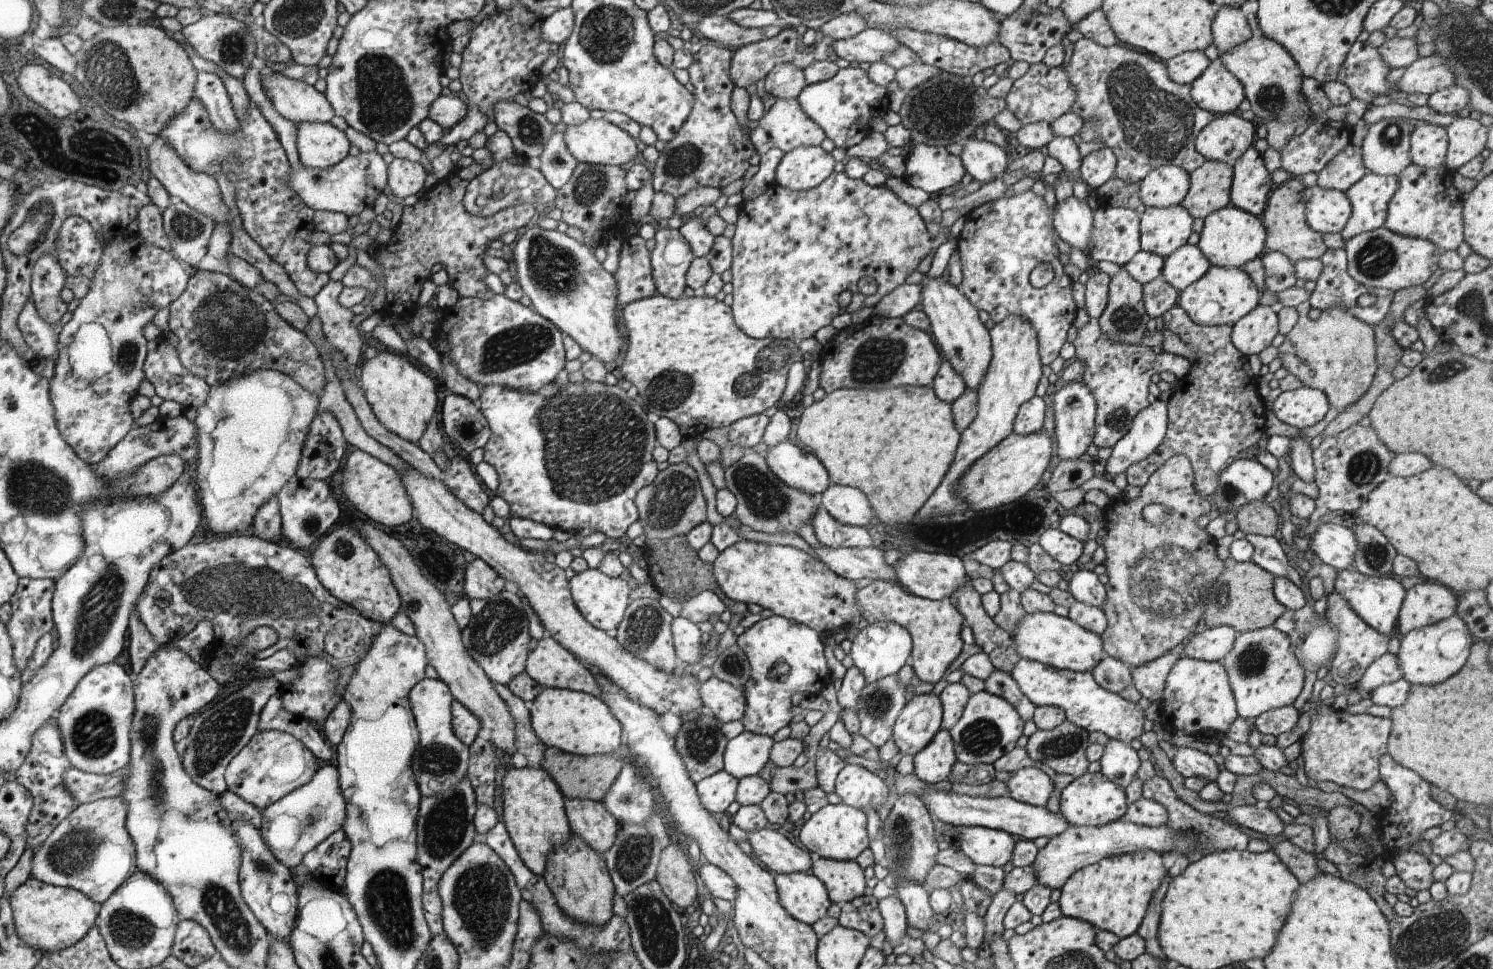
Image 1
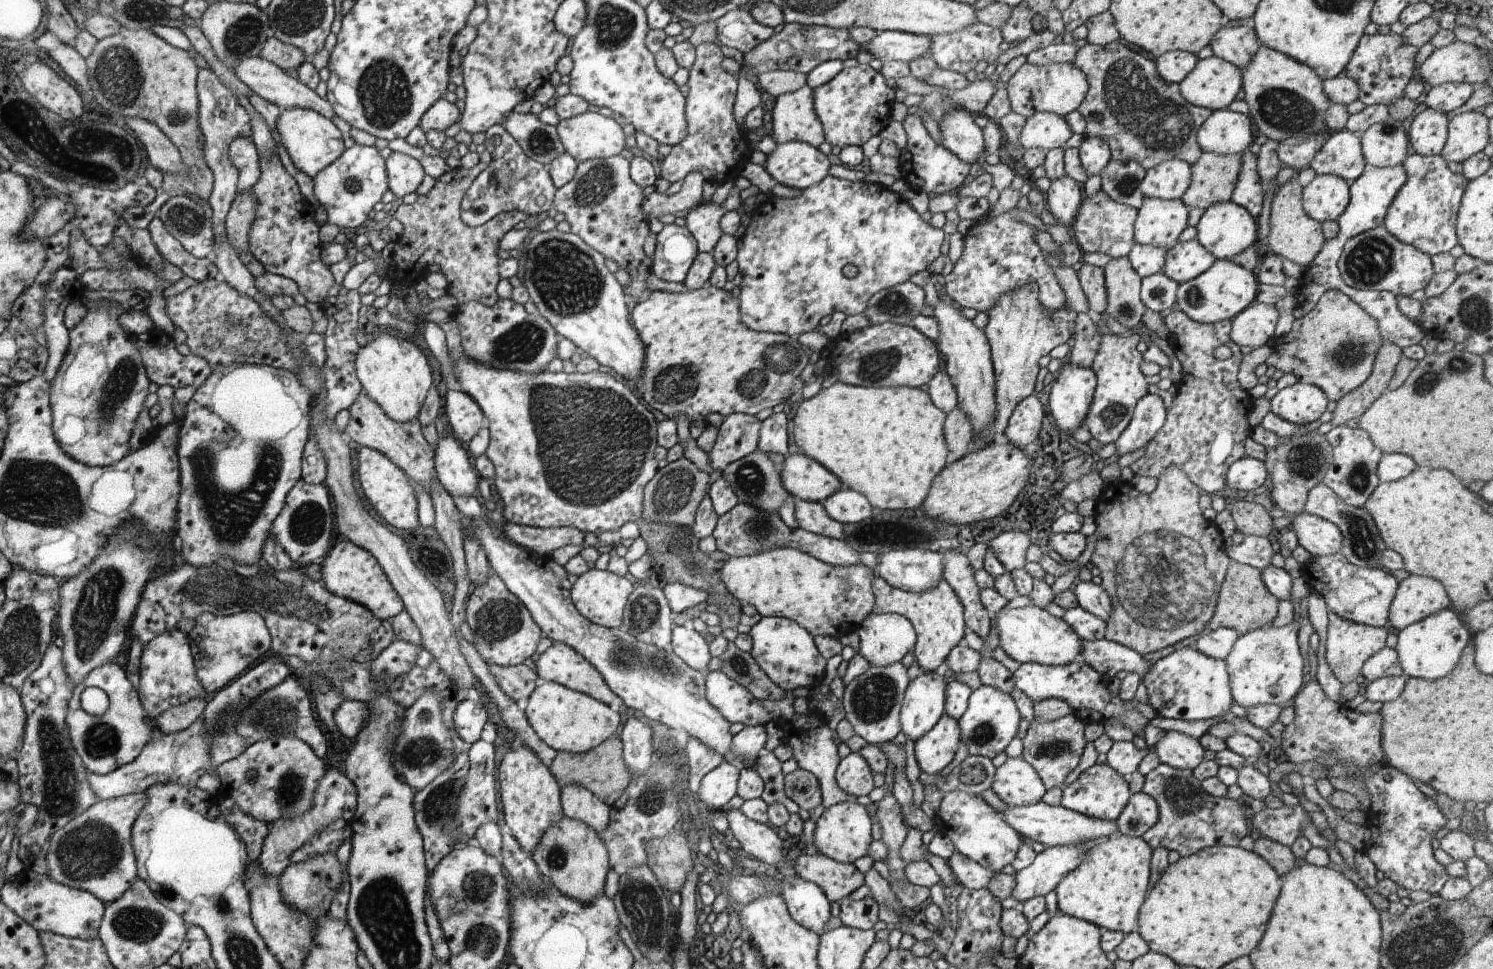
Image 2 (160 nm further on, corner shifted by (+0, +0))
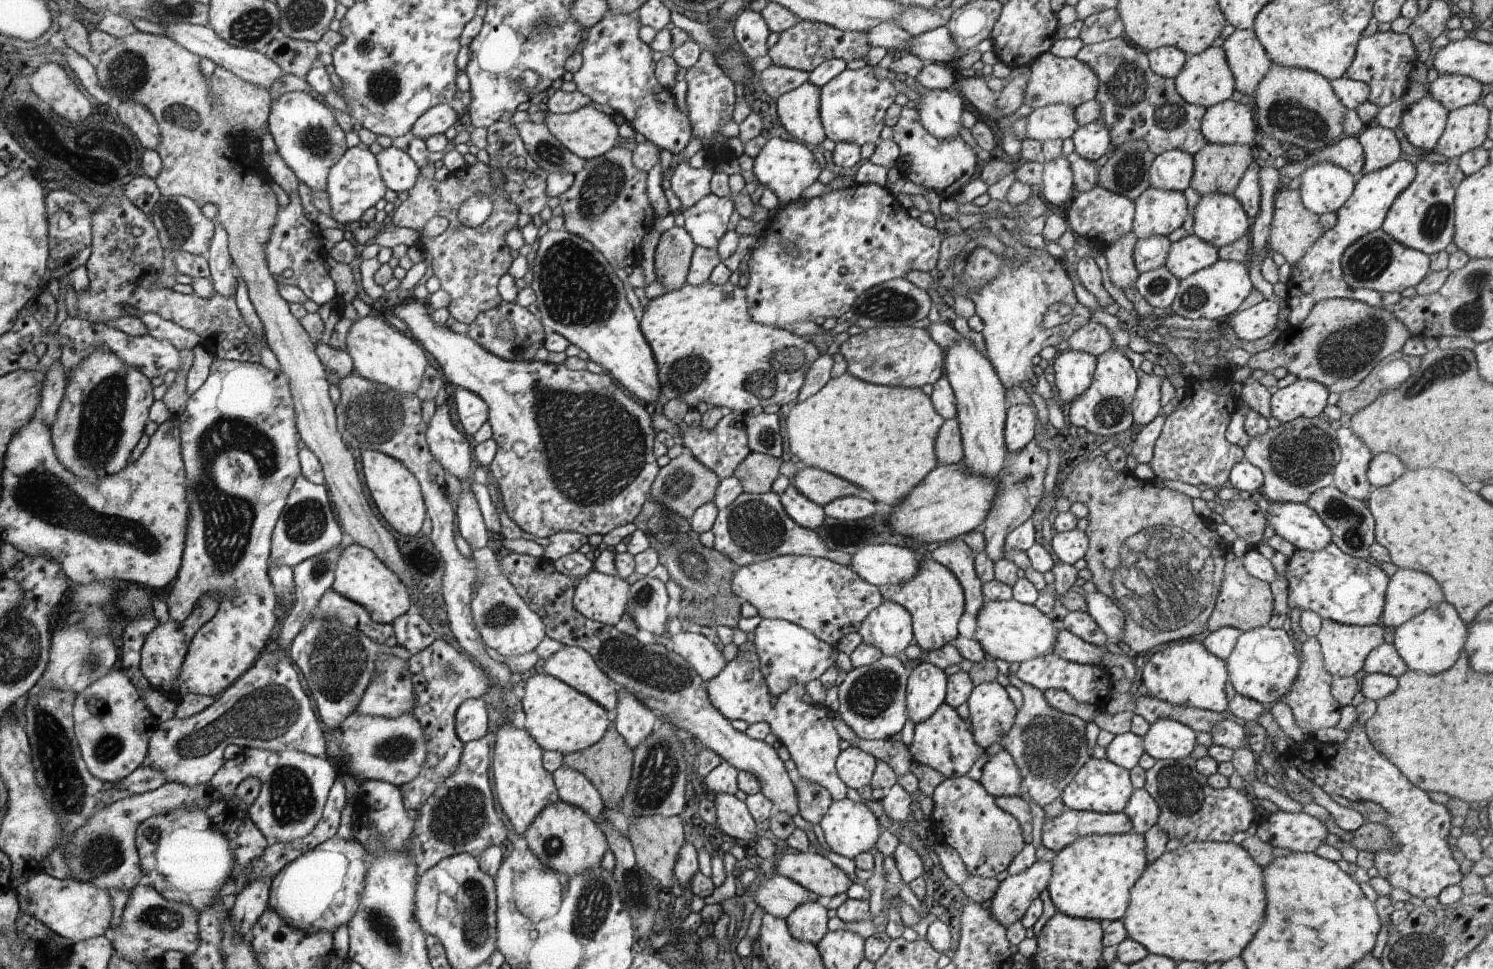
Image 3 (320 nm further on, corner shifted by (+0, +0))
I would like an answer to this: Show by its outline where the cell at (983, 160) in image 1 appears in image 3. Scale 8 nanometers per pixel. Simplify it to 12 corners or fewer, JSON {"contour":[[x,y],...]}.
{"contour":[[954,87],[919,89],[915,110],[937,139],[961,136],[965,105]]}

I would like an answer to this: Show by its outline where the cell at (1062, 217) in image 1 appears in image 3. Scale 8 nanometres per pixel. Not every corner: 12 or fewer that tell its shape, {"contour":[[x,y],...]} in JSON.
{"contour":[[1062,155],[1045,162],[1040,196],[1064,213],[1076,196]]}

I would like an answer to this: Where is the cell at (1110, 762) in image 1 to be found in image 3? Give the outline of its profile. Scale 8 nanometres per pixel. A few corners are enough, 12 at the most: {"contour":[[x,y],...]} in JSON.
{"contour":[[1130,731],[1115,736],[1106,759],[1130,772],[1145,752]]}

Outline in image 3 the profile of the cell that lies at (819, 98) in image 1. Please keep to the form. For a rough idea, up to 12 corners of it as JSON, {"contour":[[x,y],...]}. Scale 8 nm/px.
{"contour":[[872,66],[845,69],[821,89],[835,143],[879,143],[897,94]]}

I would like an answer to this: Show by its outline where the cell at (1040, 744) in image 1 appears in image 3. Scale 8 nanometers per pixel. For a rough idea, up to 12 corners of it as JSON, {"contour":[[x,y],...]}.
{"contour":[[1022,693],[1000,744],[1022,774],[1020,797],[1044,807],[1091,758],[1087,723]]}

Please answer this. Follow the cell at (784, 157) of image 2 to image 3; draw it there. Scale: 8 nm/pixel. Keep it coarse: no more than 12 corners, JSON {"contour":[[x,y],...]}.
{"contour":[[772,138],[754,158],[779,205],[801,199],[822,169],[794,140]]}

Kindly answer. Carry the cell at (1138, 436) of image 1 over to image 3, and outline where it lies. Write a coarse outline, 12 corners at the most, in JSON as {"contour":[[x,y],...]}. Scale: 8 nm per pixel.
{"contour":[[1142,374],[1132,402],[1133,424],[1160,414],[1164,377]]}

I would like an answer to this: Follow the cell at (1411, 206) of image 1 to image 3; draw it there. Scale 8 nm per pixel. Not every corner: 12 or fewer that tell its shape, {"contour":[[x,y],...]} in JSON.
{"contour":[[1415,160],[1381,230],[1428,257],[1454,240],[1457,161]]}

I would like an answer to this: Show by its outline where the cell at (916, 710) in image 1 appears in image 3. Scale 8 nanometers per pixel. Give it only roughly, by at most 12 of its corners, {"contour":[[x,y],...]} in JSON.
{"contour":[[925,663],[909,674],[906,716],[915,726],[945,703],[944,671]]}

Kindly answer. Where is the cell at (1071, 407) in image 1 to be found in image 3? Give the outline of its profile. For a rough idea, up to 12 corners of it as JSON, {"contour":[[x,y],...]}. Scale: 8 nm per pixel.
{"contour":[[1065,350],[1051,363],[1060,405],[1094,380],[1096,357]]}

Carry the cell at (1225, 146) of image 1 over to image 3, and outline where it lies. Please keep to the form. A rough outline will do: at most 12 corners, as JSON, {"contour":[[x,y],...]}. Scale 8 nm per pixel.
{"contour":[[1230,99],[1206,109],[1207,143],[1252,146],[1252,109]]}

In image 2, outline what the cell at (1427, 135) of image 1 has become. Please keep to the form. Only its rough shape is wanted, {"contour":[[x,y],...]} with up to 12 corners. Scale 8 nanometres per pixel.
{"contour":[[1420,107],[1408,134],[1420,156],[1441,155],[1446,113]]}

